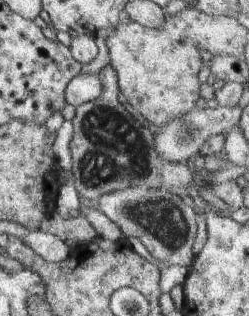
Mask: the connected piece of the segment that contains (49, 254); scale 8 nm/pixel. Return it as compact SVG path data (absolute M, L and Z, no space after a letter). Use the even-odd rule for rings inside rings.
M41 230L28 232L21 239L24 243L30 245L36 254L51 263L63 262L72 251L60 237Z

